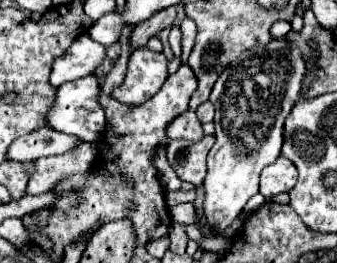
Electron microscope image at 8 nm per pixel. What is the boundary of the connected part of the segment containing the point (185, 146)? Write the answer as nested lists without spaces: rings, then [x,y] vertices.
[[[204,136],[198,142],[170,140],[168,162],[180,180],[202,186],[206,176],[206,156],[214,144],[214,136]]]

